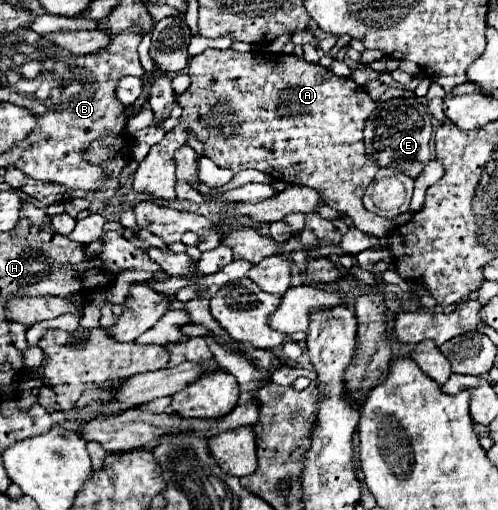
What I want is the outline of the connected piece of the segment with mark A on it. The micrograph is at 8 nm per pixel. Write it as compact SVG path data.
M209 48L193 56L187 74L191 76L191 86L185 94L177 98L177 102L183 106L181 124L167 132L165 138L155 144L145 156L145 160L139 164L133 176L135 192L149 194L153 200L175 200L173 152L185 144L187 134L195 134L205 144L205 156L211 158L219 168L229 168L235 174L247 168L255 168L269 174L273 180L309 186L317 190L325 204L329 204L333 210L345 212L353 220L353 226L363 234L383 238L395 228L391 220L365 210L361 202L365 188L373 182L379 170L379 166L375 166L375 160L367 158L363 144L365 122L373 114L377 104L351 78L339 78L329 68L309 64L295 54L269 54L255 50L235 52L233 48Z

